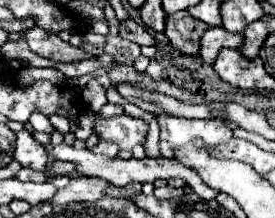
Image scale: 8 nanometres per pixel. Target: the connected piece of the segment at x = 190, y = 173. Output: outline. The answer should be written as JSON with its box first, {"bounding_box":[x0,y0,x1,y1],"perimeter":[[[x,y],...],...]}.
{"bounding_box":[49,142,219,200],"perimeter":[[[61,142],[57,146],[51,146],[49,152],[55,156],[55,160],[67,160],[67,162],[75,164],[75,170],[81,172],[83,176],[99,176],[99,178],[107,180],[109,184],[113,184],[113,186],[125,186],[129,182],[141,182],[141,184],[143,182],[155,182],[159,178],[163,178],[163,180],[167,180],[167,178],[183,178],[191,186],[191,190],[203,200],[213,200],[219,194],[217,190],[211,190],[207,184],[203,184],[203,180],[199,178],[199,174],[195,174],[195,170],[187,170],[183,164],[171,162],[171,160],[165,160],[165,158],[157,158],[157,160],[153,160],[153,158],[145,158],[145,160],[109,158],[109,156],[103,156],[103,154],[95,154],[91,150],[77,150],[75,146],[69,146],[65,142]]]}

